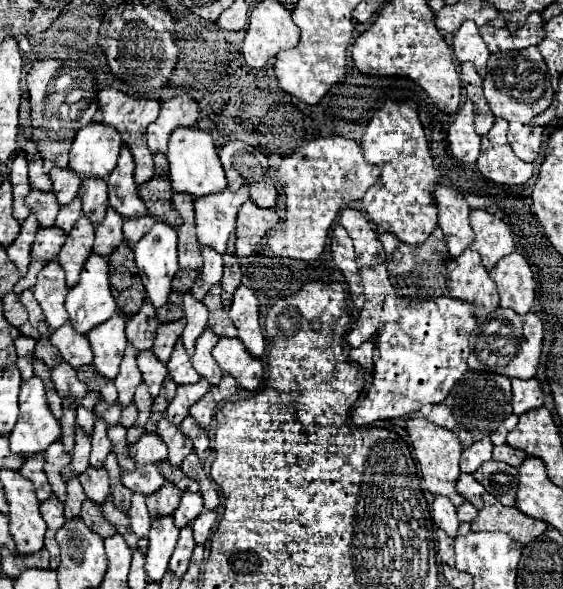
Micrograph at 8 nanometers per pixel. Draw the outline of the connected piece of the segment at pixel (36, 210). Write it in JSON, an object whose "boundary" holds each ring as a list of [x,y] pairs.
{"boundary":[[[29,192],[27,206],[37,216],[39,226],[43,226],[43,228],[53,226],[55,216],[59,212],[59,204],[57,204],[53,192]]]}

